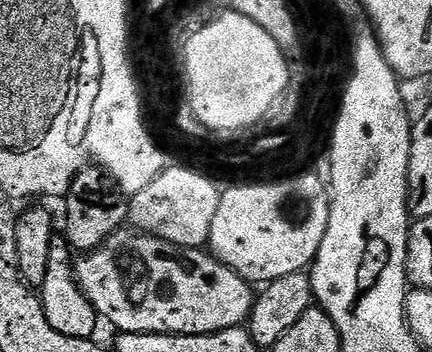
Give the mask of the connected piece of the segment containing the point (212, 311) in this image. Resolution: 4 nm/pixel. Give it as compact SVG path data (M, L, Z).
M125 225L119 231L107 239L102 247L95 247L93 251L81 254L74 263L76 269L76 279L80 282L88 300L94 305L97 316L109 319L117 328L117 332L123 333L146 333L147 335L213 335L219 331L225 331L231 327L239 327L249 322L254 306L253 284L249 280L243 279L233 267L227 267L220 262L215 255L207 250L198 247L175 247L173 243L168 243L165 239L160 239L156 235L147 235L142 231L137 231L131 225Z

